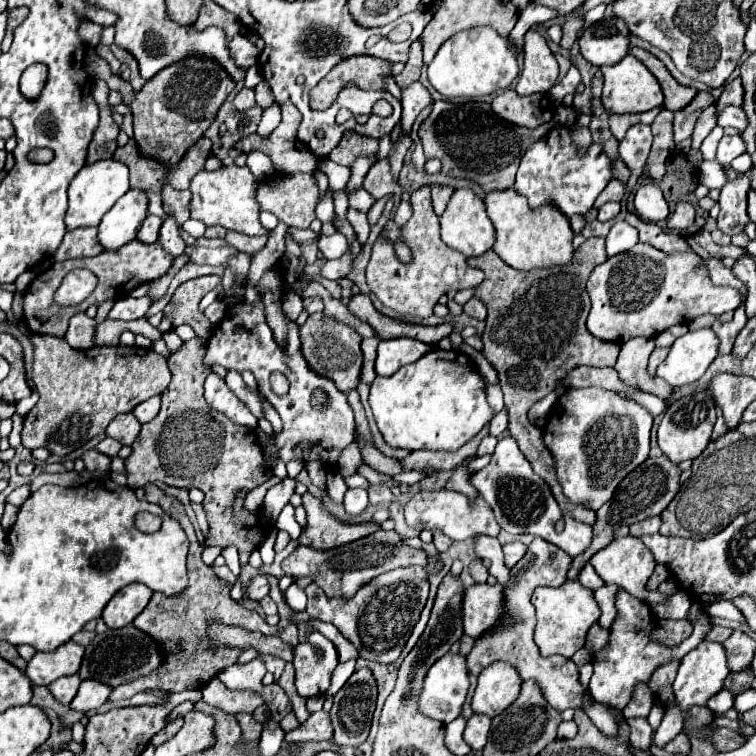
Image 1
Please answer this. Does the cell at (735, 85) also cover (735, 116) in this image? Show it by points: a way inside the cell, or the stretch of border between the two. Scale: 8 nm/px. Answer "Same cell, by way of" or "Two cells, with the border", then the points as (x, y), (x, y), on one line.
Two cells, with the border (718, 112), (721, 112), (727, 105), (738, 105), (743, 107)

